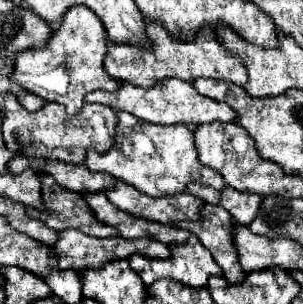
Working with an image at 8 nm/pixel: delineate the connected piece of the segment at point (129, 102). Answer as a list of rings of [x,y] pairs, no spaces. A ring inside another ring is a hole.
[[[164,80],[162,84],[158,84],[158,88],[138,88],[134,84],[122,82],[122,88],[118,92],[94,90],[90,94],[86,94],[86,102],[108,104],[114,110],[130,112],[130,114],[134,114],[140,120],[146,120],[150,124],[188,124],[188,126],[192,124],[192,126],[200,126],[200,124],[210,124],[214,120],[224,122],[224,124],[238,120],[238,114],[228,104],[216,102],[208,96],[202,96],[198,90],[194,90],[194,86],[190,82],[184,82],[184,80]]]

